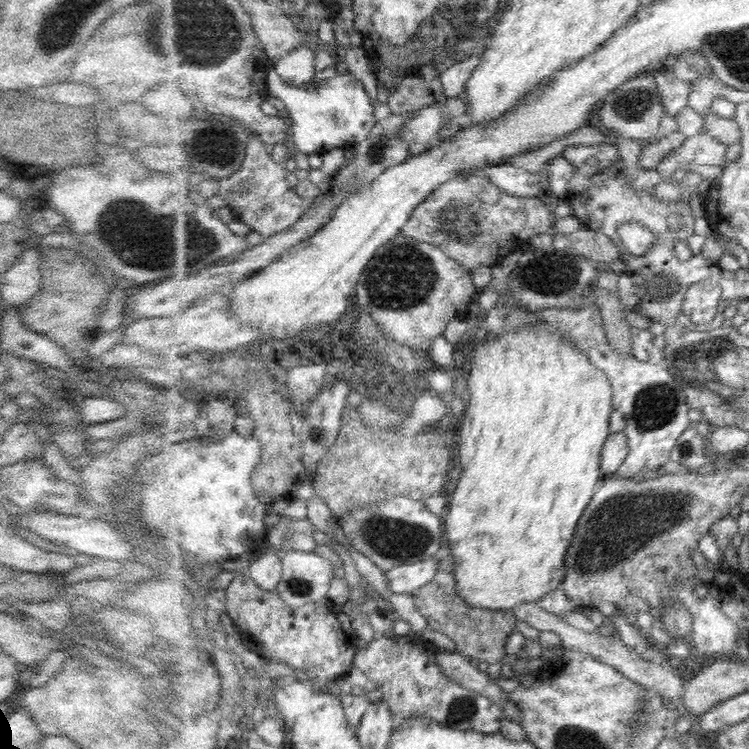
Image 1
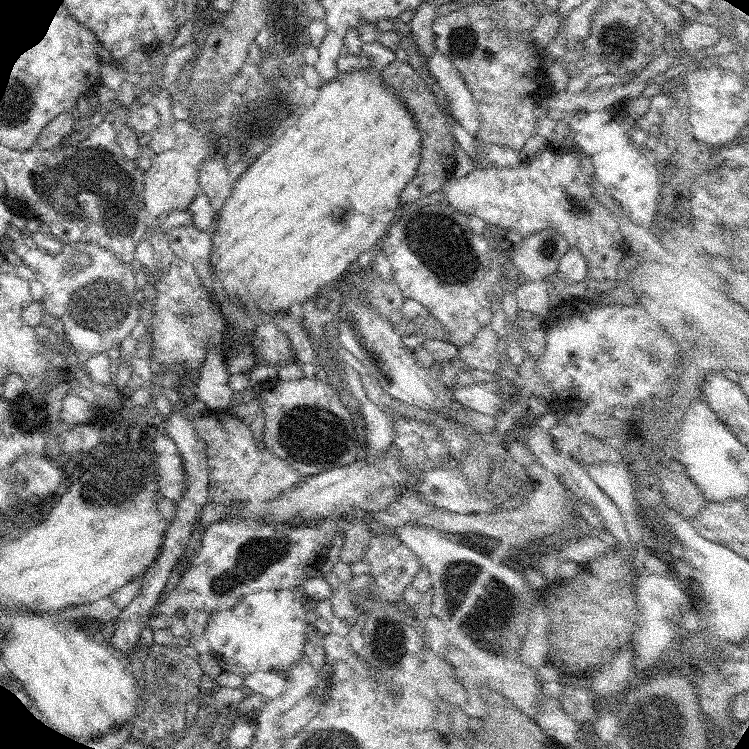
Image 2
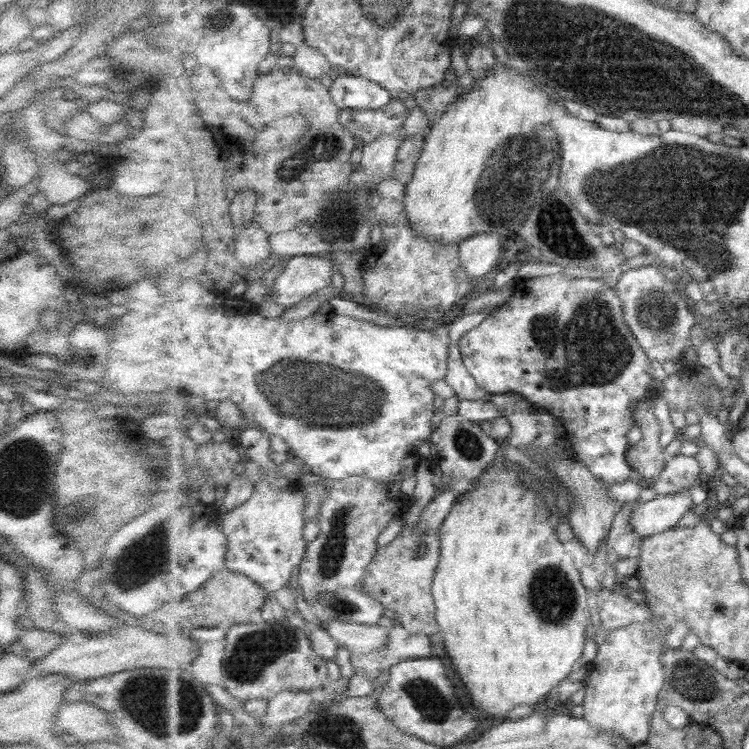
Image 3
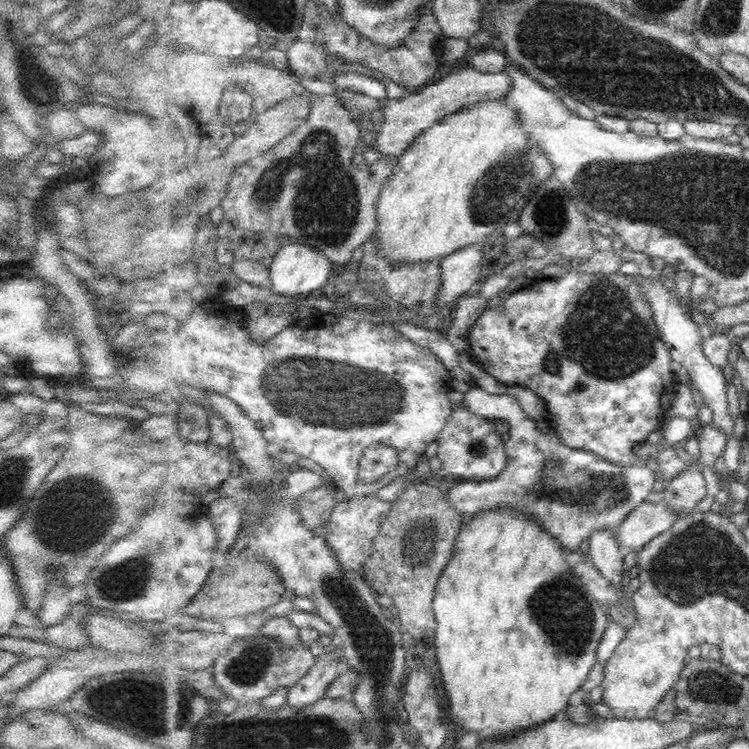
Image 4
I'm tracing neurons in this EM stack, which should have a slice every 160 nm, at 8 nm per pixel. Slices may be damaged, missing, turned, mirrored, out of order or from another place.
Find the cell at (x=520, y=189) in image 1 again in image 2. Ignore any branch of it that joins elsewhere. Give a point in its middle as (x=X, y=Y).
(x=169, y=467)

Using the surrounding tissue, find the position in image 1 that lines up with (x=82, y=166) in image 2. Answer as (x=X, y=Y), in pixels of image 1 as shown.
(x=745, y=386)

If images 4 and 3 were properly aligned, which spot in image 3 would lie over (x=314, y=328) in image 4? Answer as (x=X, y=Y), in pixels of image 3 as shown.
(x=325, y=327)

